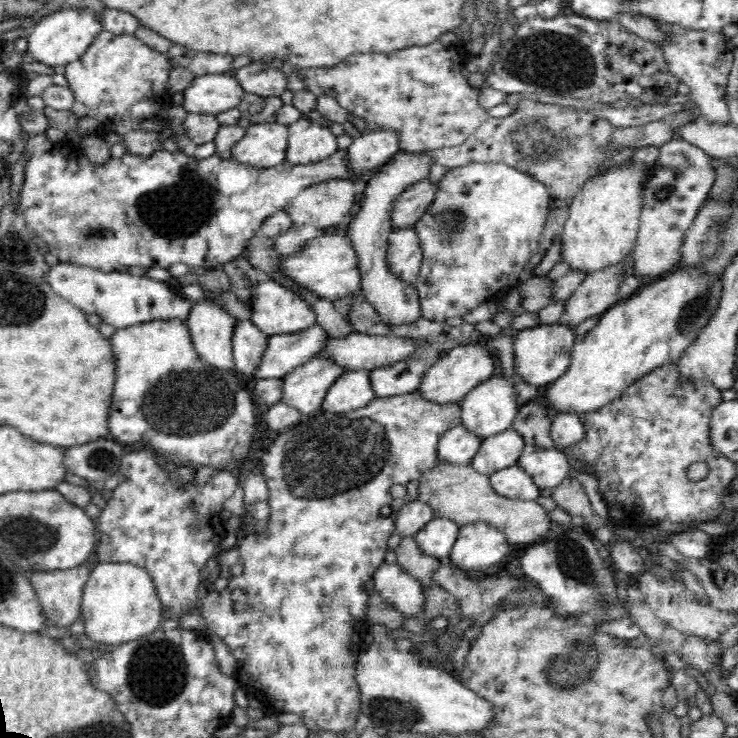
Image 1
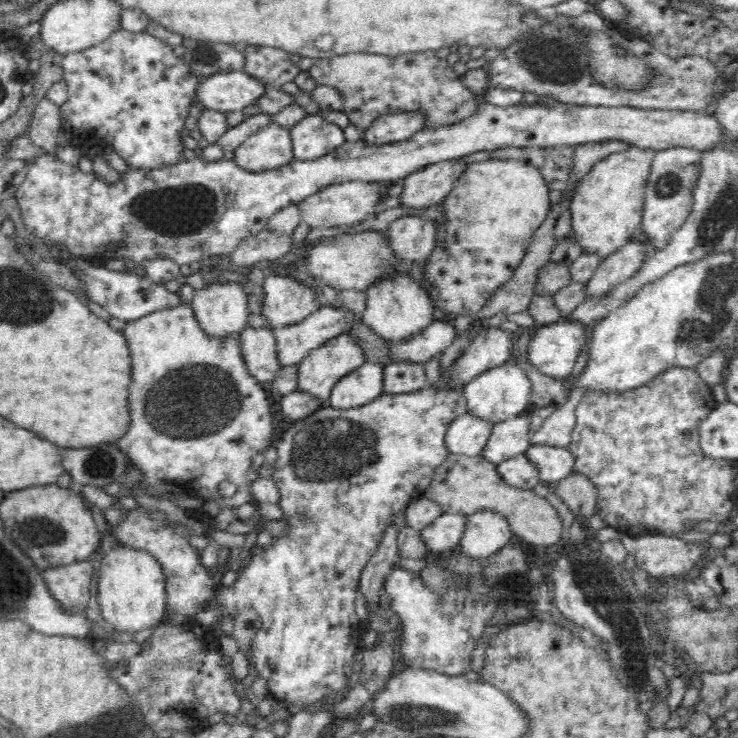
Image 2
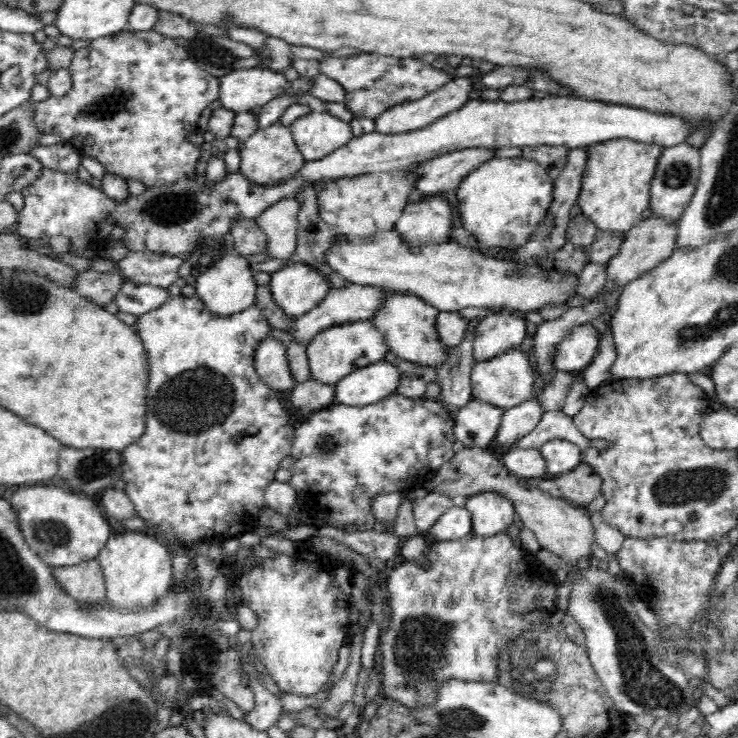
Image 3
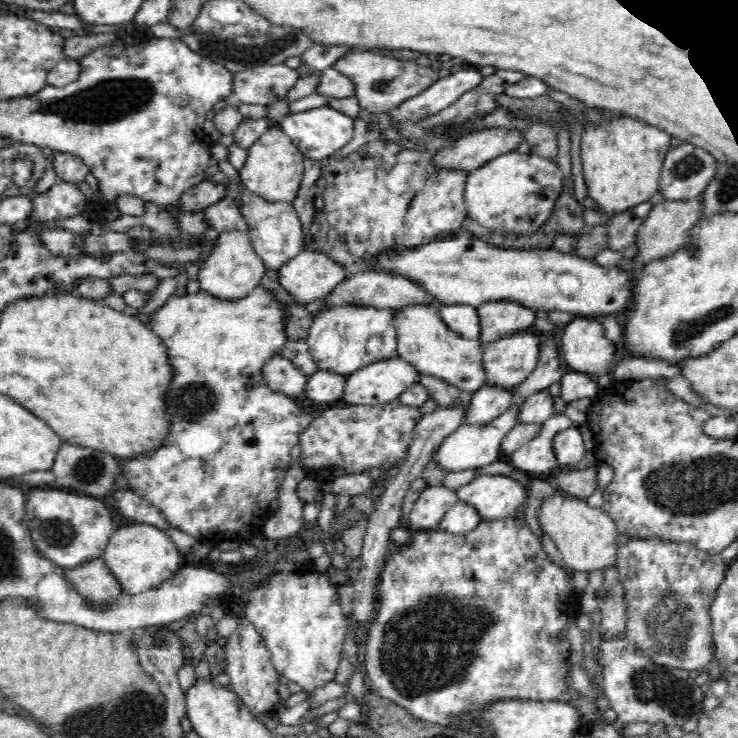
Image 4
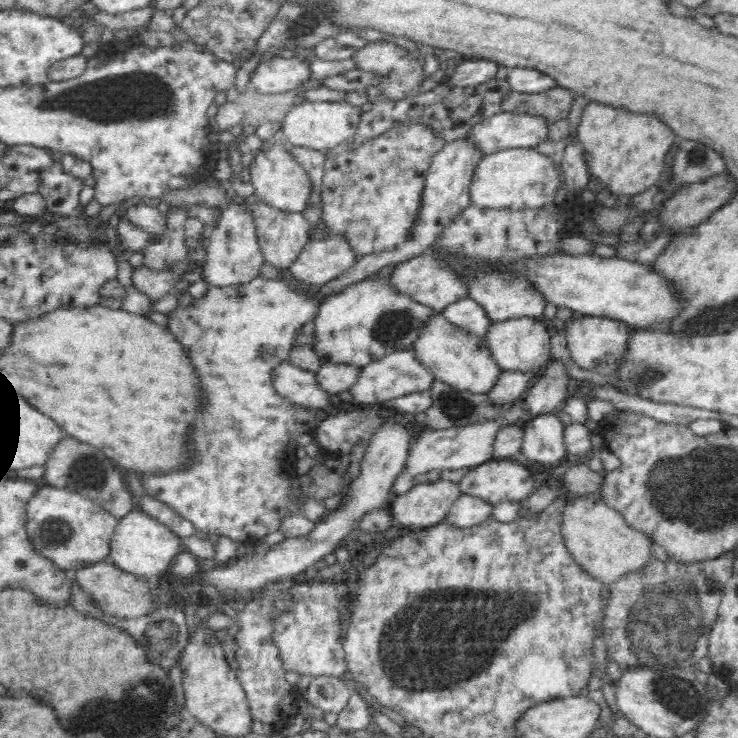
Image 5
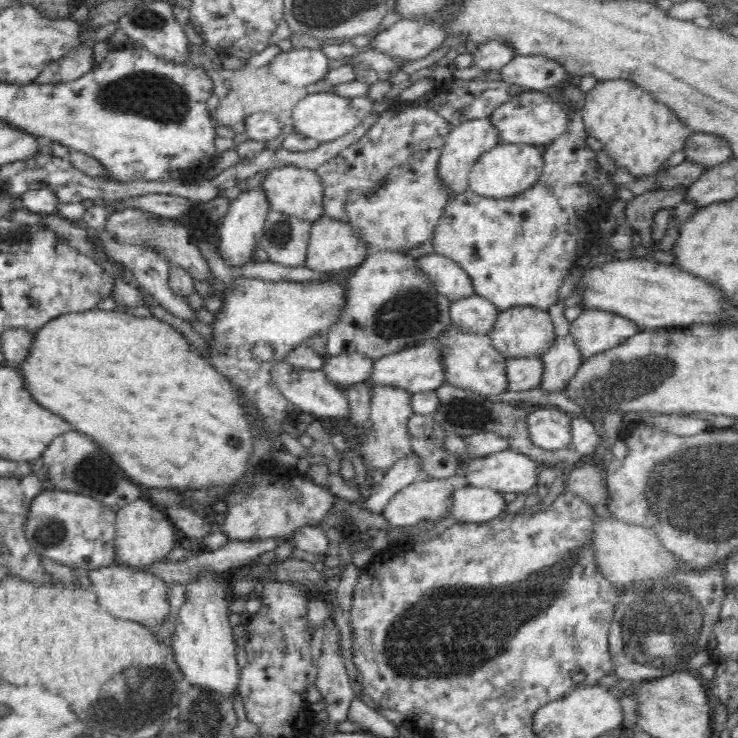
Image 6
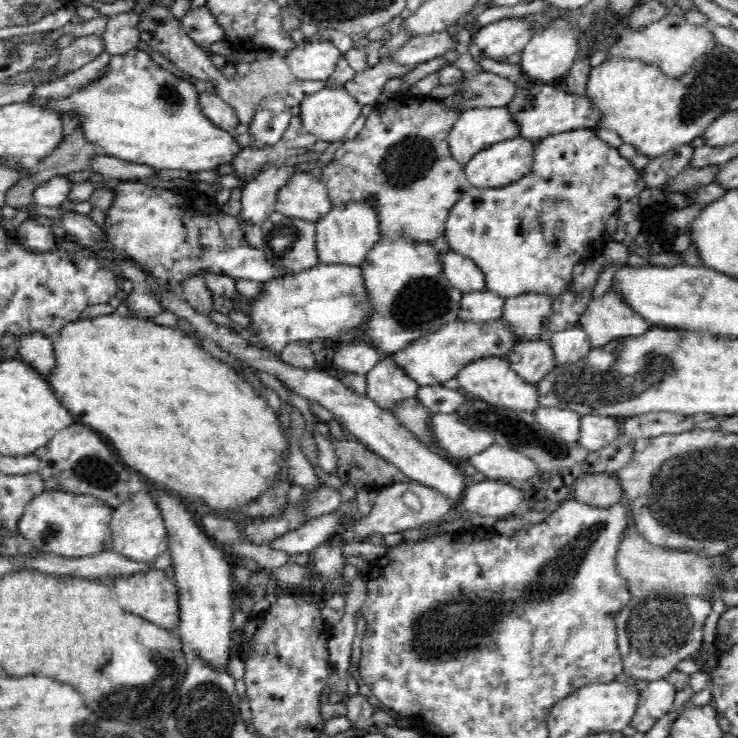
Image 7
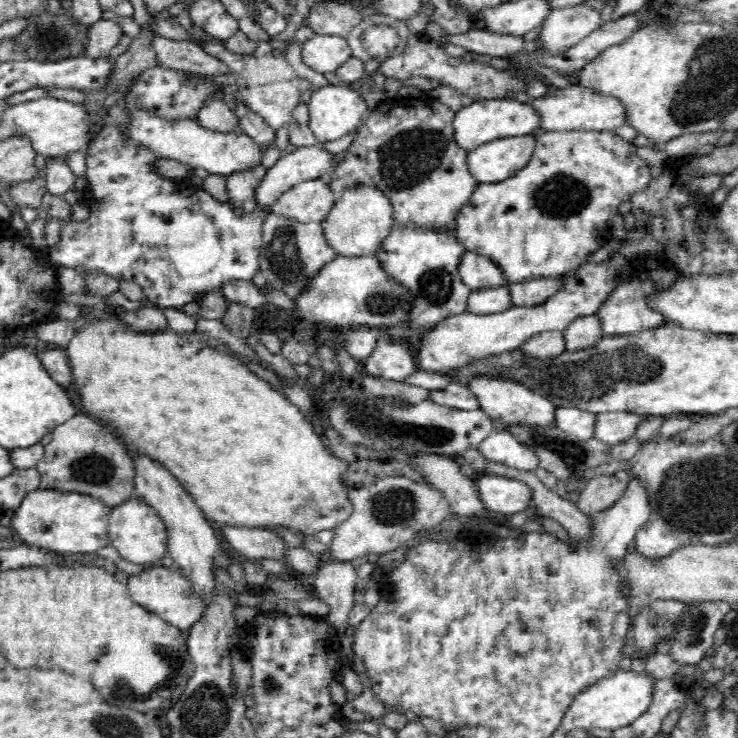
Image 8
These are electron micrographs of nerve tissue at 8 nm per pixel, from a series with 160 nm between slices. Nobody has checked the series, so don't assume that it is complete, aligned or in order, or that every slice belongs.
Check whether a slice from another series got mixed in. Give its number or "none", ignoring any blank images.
none

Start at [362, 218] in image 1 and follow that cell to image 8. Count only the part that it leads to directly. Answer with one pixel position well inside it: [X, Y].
[507, 400]

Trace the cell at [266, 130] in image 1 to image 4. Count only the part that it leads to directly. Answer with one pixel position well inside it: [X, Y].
[274, 169]

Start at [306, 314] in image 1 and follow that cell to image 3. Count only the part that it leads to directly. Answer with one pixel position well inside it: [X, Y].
[300, 287]

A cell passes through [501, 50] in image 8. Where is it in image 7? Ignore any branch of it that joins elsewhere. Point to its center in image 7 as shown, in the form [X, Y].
[418, 50]

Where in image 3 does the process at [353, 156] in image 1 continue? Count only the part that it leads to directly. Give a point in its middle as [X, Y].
[454, 96]

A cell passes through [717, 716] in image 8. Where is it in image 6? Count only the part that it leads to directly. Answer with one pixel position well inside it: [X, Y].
[675, 709]

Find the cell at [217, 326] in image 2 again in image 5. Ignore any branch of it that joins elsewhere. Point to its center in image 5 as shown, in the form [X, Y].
[233, 256]

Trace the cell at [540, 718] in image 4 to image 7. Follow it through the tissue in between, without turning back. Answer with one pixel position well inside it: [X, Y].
[609, 707]

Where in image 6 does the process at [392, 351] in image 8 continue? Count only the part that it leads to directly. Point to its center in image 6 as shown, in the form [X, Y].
[389, 441]

